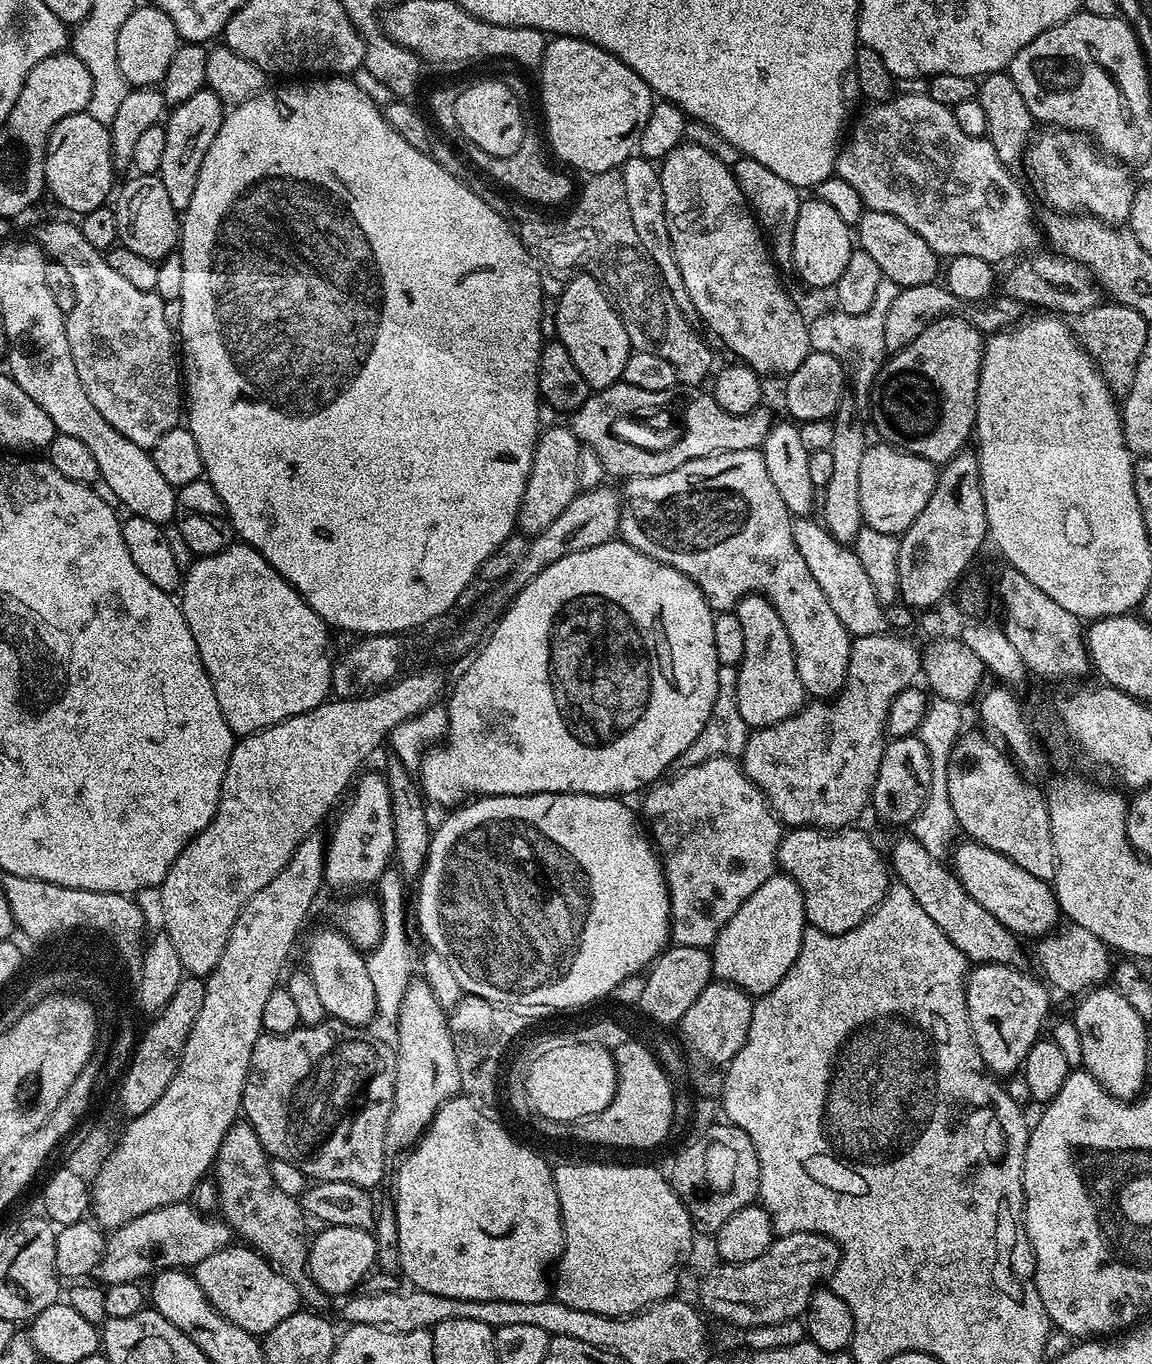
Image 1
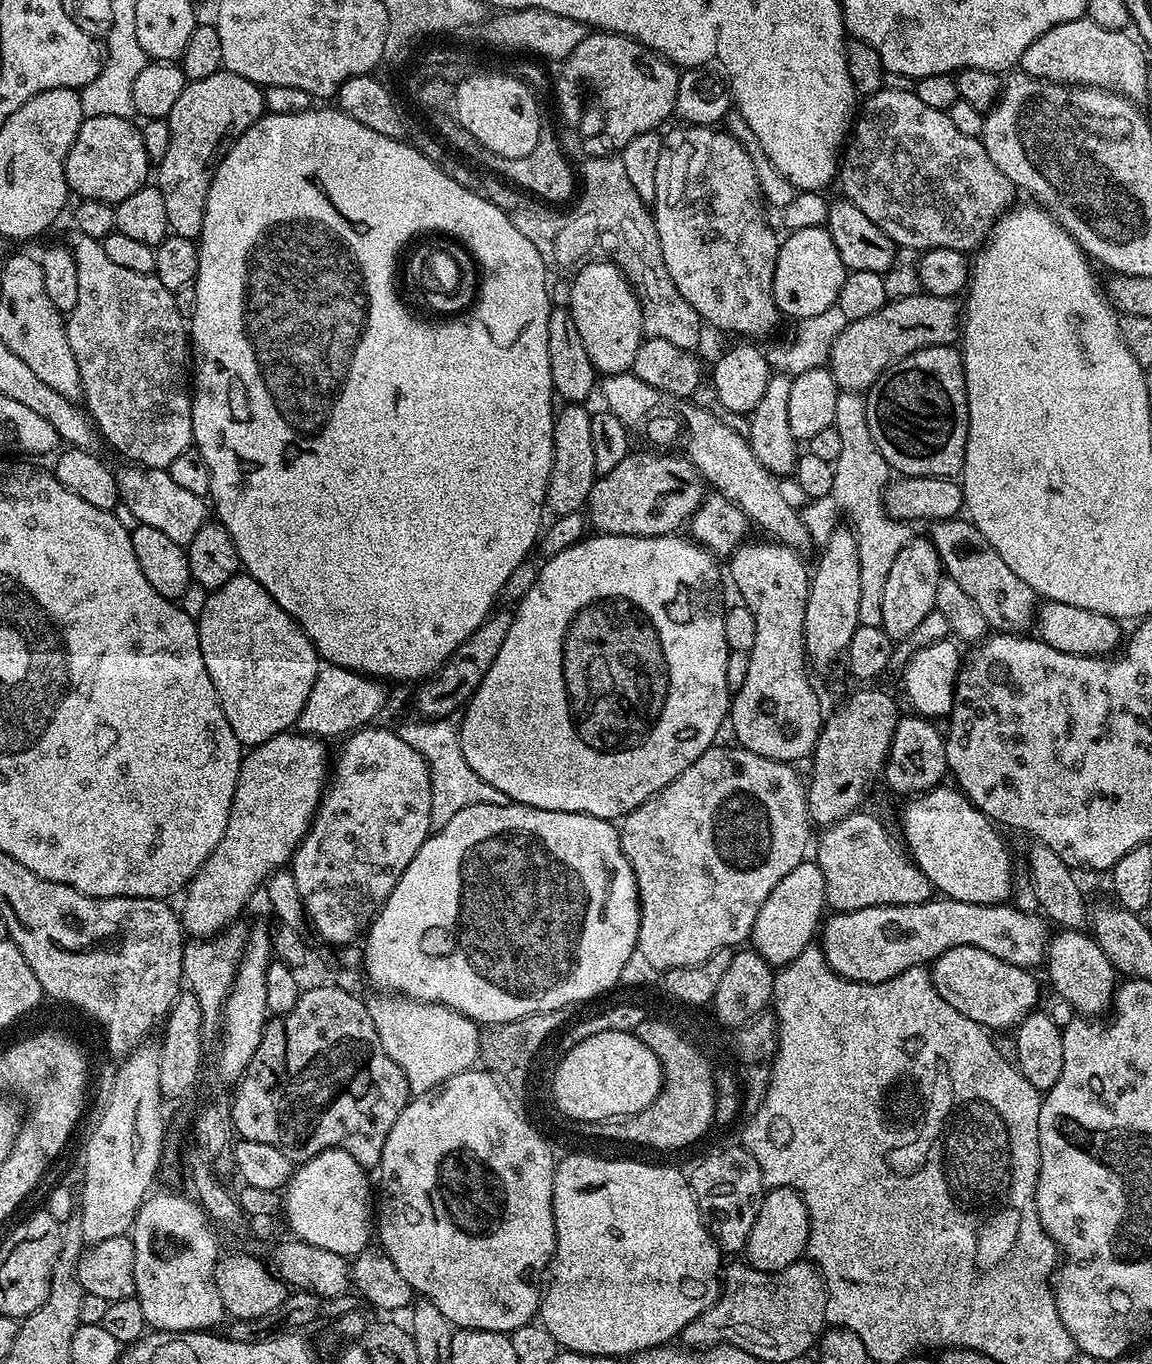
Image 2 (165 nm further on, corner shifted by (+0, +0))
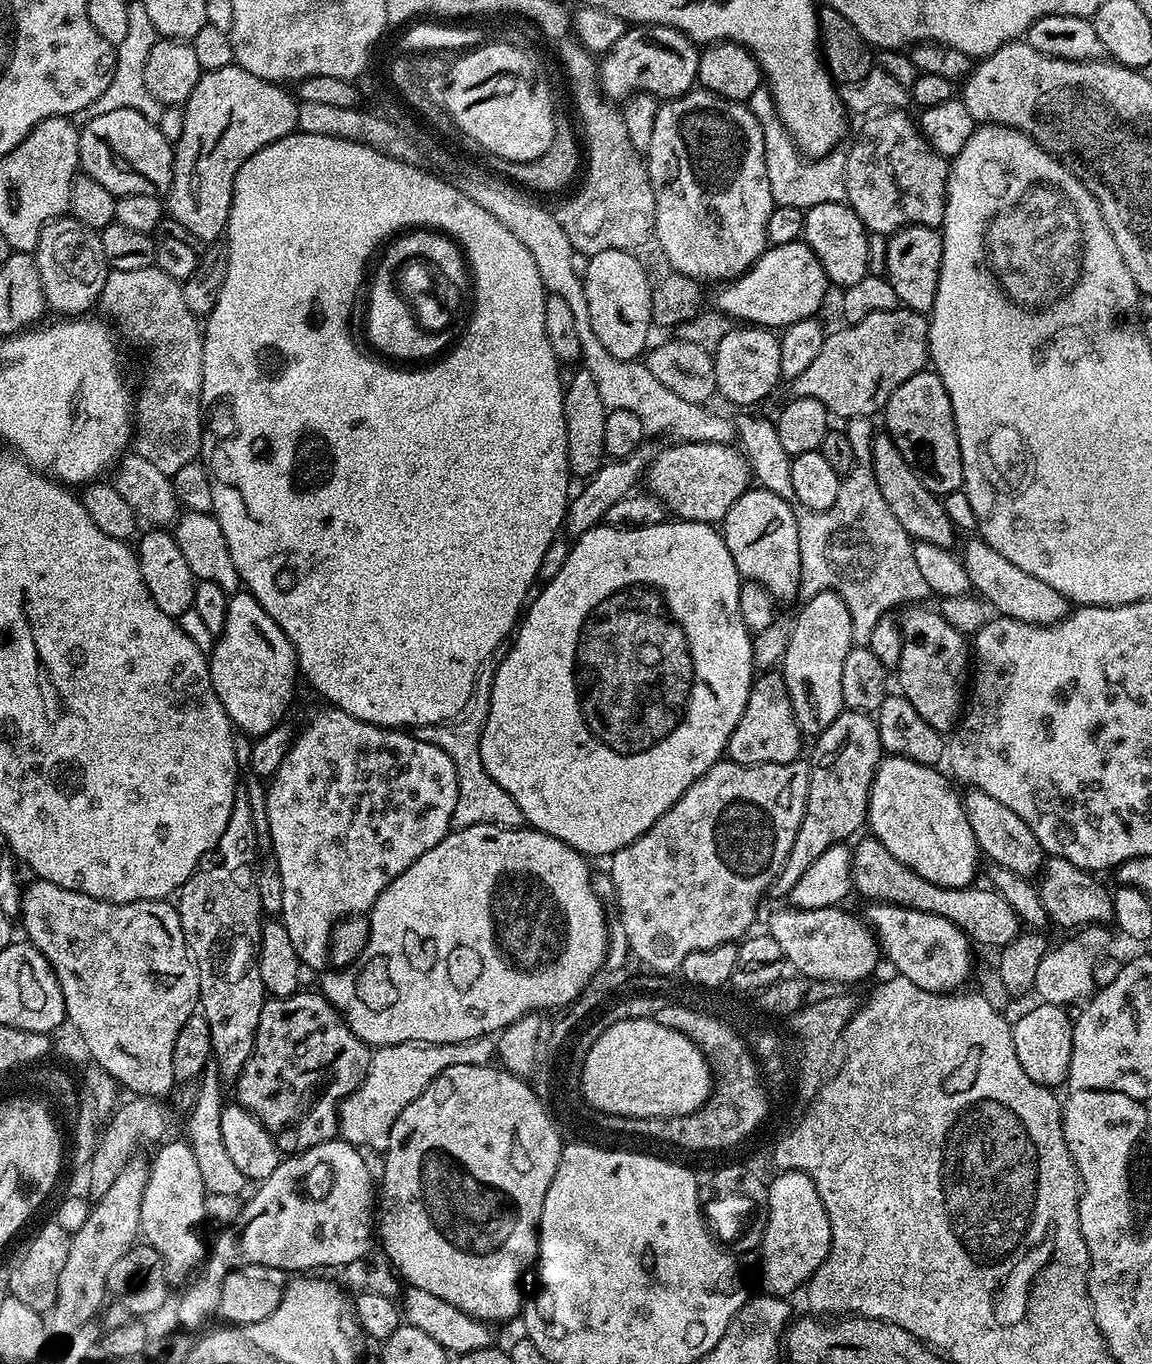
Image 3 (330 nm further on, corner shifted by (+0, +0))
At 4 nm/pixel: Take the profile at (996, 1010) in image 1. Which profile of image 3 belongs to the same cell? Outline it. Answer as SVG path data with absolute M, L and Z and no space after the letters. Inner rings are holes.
M872 902L867 907L862 916L876 933L876 943L880 946L883 959L889 960L899 975L910 978L914 986L927 992L952 994L963 989L968 979L973 979L973 945L967 934L954 926L954 922L938 918L938 914L926 914L922 910L903 908L897 904Z

